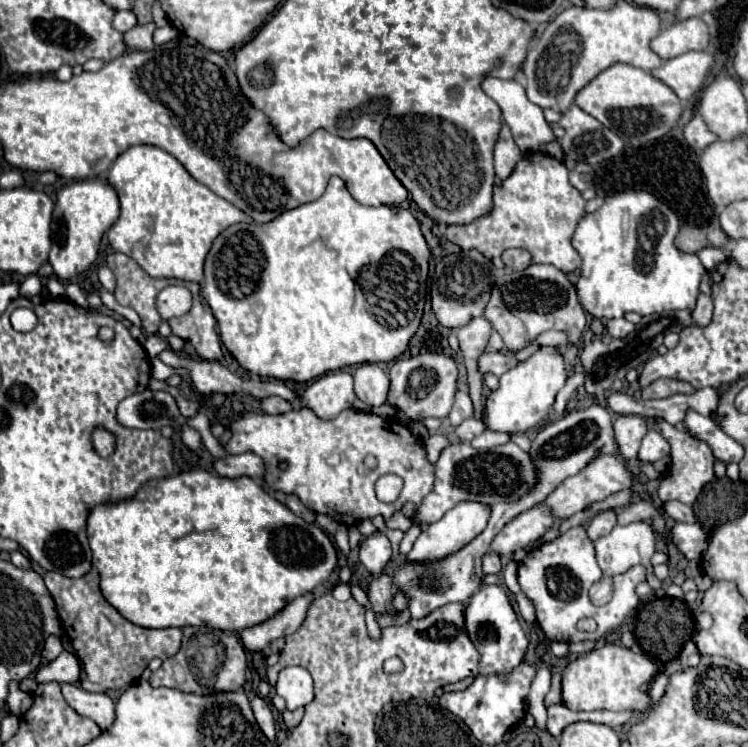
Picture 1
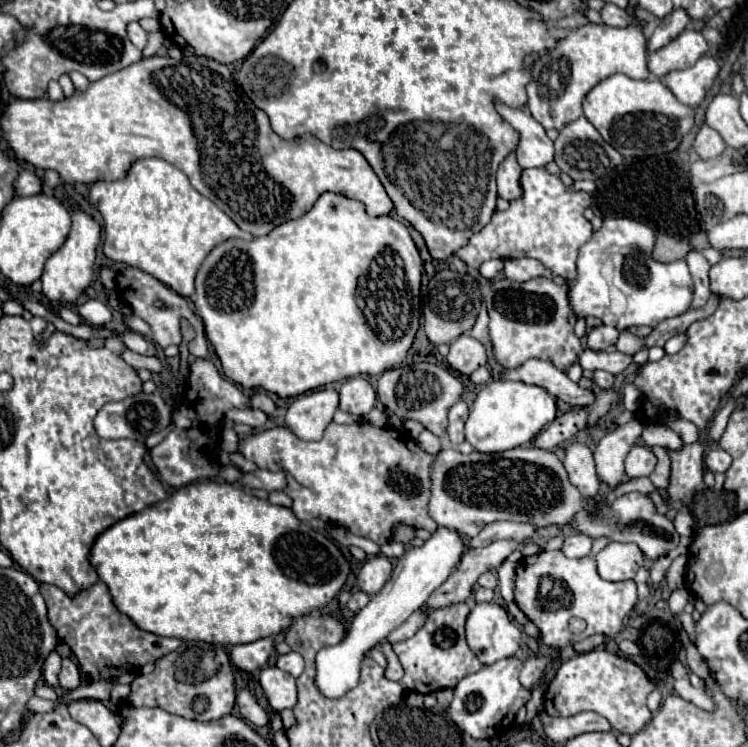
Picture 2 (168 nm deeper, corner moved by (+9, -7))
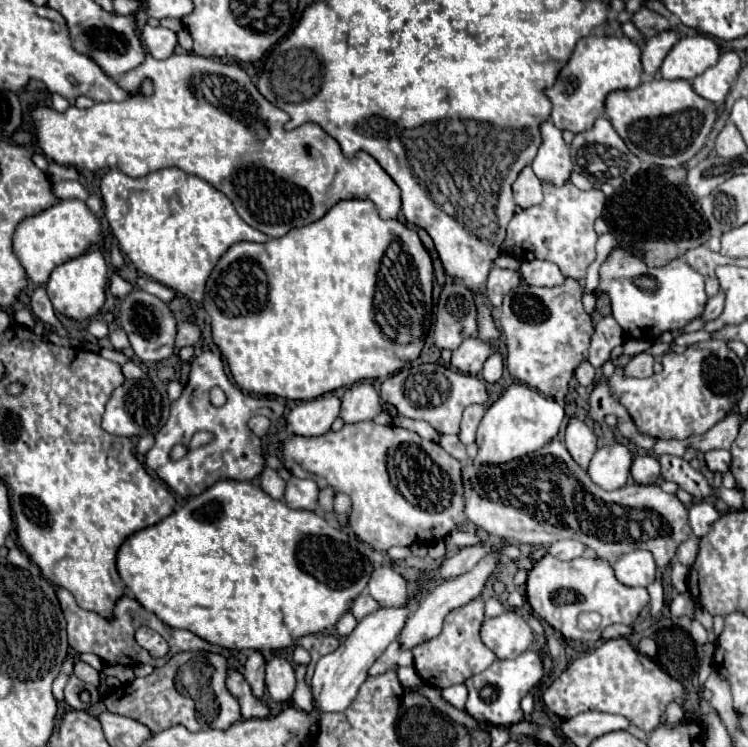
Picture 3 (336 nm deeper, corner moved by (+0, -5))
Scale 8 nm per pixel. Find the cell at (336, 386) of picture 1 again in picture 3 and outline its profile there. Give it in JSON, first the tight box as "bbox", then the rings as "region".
{"bbox":[287,393,339,437],"region":[[[333,393],[321,395],[317,399],[301,401],[287,415],[287,431],[301,437],[325,435],[331,429],[331,423],[339,417],[339,397]]]}

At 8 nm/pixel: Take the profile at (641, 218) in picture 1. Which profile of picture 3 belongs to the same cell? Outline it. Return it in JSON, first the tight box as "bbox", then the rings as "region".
{"bbox":[597,249,707,341],"region":[[[613,249],[607,261],[601,265],[601,283],[597,291],[603,291],[611,299],[613,317],[629,339],[655,341],[663,333],[681,329],[689,321],[701,317],[707,293],[703,277],[693,271],[681,257],[673,259],[665,267],[647,267],[635,253]]]}

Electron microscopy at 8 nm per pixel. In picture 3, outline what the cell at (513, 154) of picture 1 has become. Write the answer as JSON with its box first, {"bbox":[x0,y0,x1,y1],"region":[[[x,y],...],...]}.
{"bbox":[513,167,543,209],"region":[[[525,167],[517,181],[513,183],[513,193],[515,193],[515,203],[521,209],[539,205],[543,201],[543,191],[541,191],[541,181],[537,179],[537,175],[533,173],[531,167]]]}

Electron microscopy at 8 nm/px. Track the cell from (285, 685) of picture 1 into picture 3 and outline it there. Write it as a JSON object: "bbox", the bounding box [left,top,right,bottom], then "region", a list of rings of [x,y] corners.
{"bbox":[265,657,295,701],"region":[[[273,657],[265,667],[267,691],[275,701],[289,701],[295,691],[295,671],[293,665],[283,657]]]}

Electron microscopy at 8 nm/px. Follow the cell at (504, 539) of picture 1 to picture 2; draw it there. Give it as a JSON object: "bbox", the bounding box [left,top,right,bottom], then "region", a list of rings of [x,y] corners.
{"bbox":[426,539,520,609],"region":[[[500,539],[496,543],[490,543],[488,547],[468,549],[462,555],[456,571],[430,595],[426,609],[438,609],[438,607],[466,601],[476,579],[486,571],[498,569],[502,561],[512,551],[518,549],[518,545],[520,543],[516,543],[514,539]]]}

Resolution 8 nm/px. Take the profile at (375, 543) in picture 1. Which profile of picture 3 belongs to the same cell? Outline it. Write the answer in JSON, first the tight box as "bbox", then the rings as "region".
{"bbox":[367,565,409,607],"region":[[[381,565],[373,571],[371,581],[367,585],[373,599],[379,601],[381,607],[405,607],[409,605],[409,589],[407,581],[391,567]]]}

